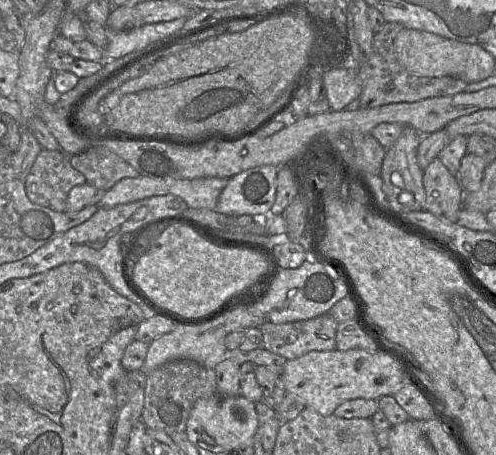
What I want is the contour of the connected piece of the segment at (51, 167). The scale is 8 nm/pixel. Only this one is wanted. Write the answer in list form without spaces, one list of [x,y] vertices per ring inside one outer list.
[[[42,149],[26,177],[25,190],[31,202],[56,212],[65,212],[70,190],[85,183],[85,176],[71,166],[70,159],[59,151]]]

